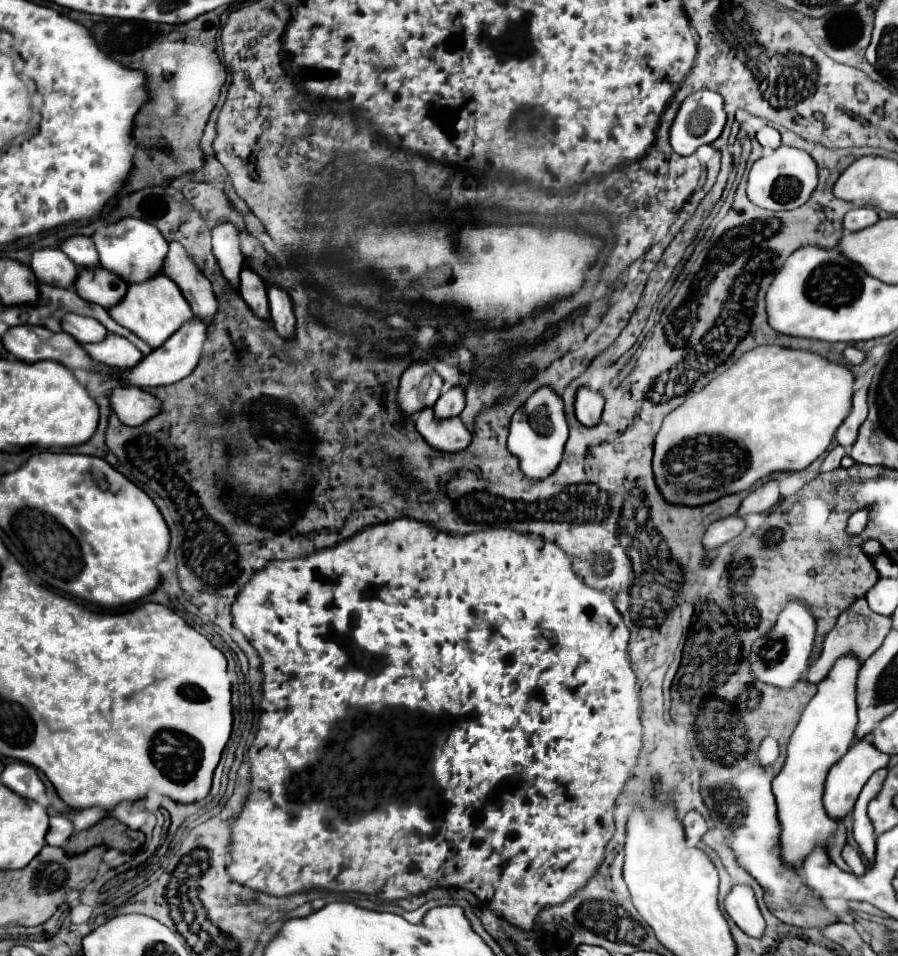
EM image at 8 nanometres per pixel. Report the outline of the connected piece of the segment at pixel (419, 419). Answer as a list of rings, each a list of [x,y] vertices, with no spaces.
[[[422,408],[416,414],[416,430],[432,448],[442,452],[464,450],[472,440],[472,434],[466,430],[460,416],[436,418],[432,408]]]

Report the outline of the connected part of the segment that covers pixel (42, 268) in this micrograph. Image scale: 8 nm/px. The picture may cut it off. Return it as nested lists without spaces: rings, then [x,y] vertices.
[[[42,248],[34,252],[30,268],[40,282],[58,284],[64,288],[72,286],[78,276],[78,266],[58,248]]]

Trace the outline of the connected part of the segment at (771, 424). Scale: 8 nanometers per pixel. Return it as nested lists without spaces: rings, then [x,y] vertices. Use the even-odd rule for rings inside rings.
[[[758,346],[750,352],[746,352],[738,362],[734,362],[726,372],[722,372],[720,376],[716,376],[714,380],[710,380],[710,384],[706,384],[700,392],[690,394],[676,410],[672,410],[664,422],[660,432],[654,438],[654,456],[652,456],[652,472],[654,472],[654,482],[662,494],[662,498],[668,504],[680,504],[680,506],[702,506],[702,504],[710,504],[716,502],[728,494],[736,494],[736,492],[744,492],[750,490],[752,484],[760,478],[770,476],[772,472],[800,472],[806,466],[810,466],[834,440],[834,432],[838,430],[838,426],[842,424],[846,412],[850,410],[850,400],[852,400],[852,384],[854,384],[854,376],[852,372],[842,366],[842,364],[834,364],[828,362],[824,358],[820,358],[818,354],[812,352],[802,352],[802,350],[788,350],[788,348],[780,348],[780,346]]]

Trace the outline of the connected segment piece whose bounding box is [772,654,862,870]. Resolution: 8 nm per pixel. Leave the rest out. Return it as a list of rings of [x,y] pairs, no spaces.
[[[842,654],[824,680],[818,682],[814,698],[804,708],[798,726],[794,728],[788,748],[786,762],[780,774],[772,782],[776,796],[778,820],[780,820],[780,846],[782,862],[794,870],[800,870],[804,860],[814,848],[828,848],[830,838],[836,832],[836,822],[830,820],[822,806],[824,780],[828,770],[848,752],[854,740],[856,716],[856,680],[862,662],[854,654]]]

